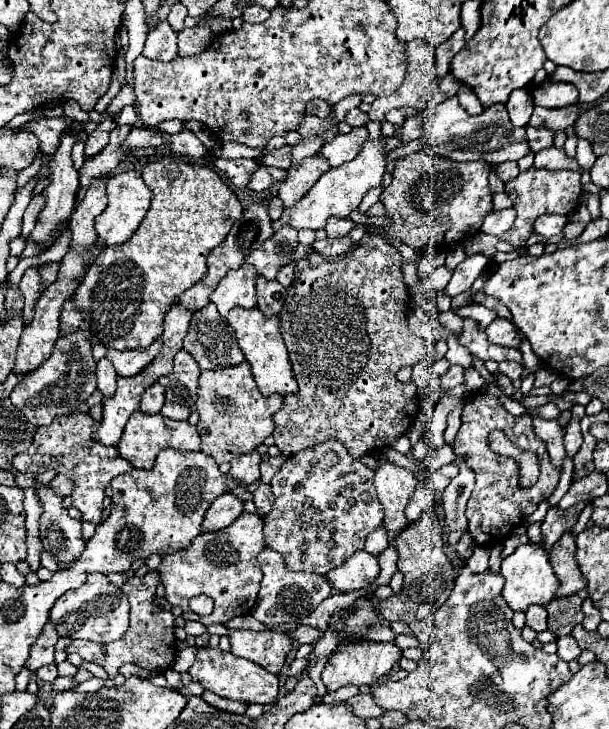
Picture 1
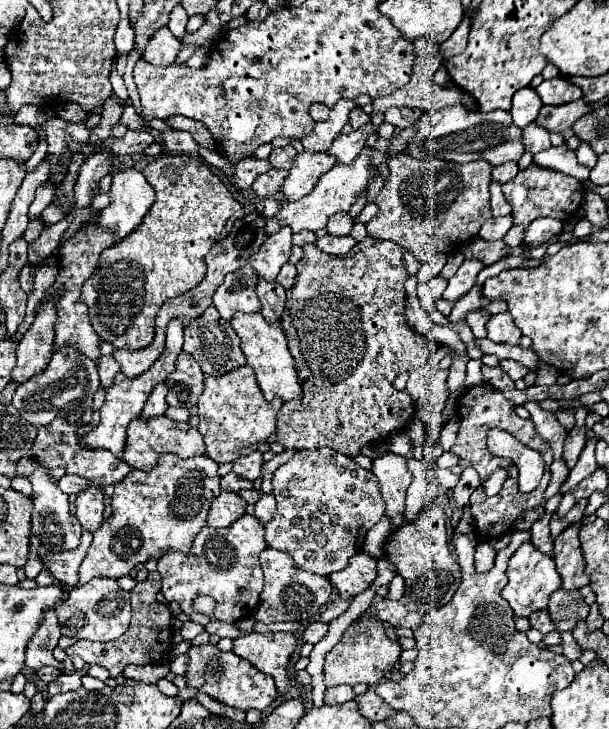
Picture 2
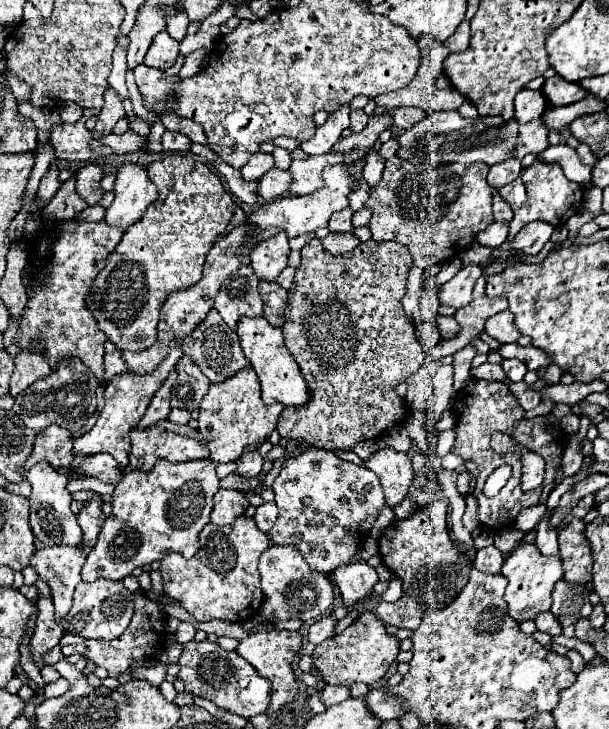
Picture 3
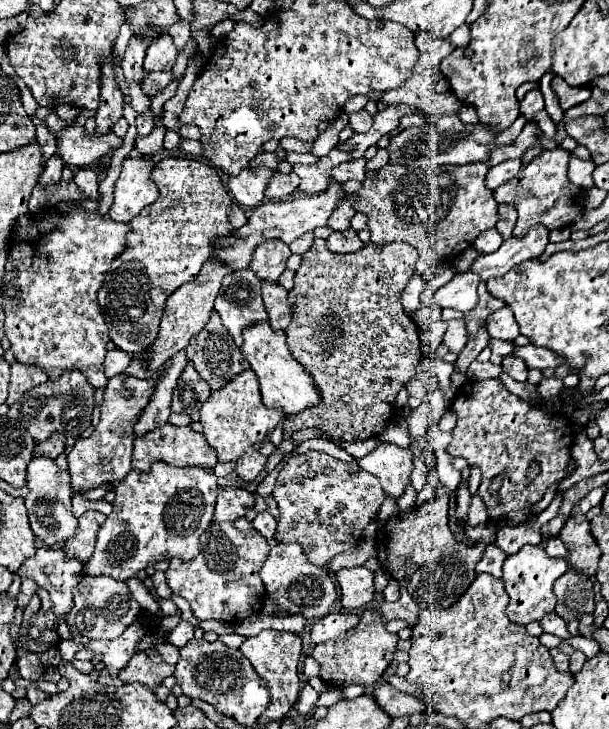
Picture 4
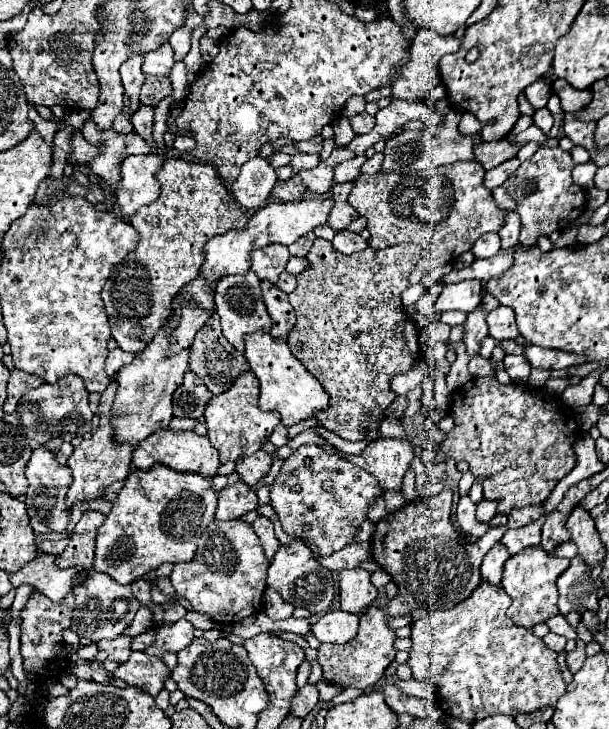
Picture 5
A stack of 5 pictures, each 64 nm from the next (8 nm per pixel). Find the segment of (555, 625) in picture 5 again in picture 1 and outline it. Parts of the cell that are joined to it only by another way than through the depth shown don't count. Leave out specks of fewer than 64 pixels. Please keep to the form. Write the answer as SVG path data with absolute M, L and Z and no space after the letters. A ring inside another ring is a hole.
M530 606L528 612L526 612L526 624L536 630L536 632L542 632L548 628L548 622L546 622L546 608L542 606Z

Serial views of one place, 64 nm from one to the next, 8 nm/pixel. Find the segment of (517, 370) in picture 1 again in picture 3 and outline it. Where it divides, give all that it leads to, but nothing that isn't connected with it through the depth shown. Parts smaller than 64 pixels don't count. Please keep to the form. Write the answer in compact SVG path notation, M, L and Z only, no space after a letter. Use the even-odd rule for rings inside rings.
M502 360L502 368L506 372L506 376L514 382L522 382L524 374L526 374L526 366L522 360Z

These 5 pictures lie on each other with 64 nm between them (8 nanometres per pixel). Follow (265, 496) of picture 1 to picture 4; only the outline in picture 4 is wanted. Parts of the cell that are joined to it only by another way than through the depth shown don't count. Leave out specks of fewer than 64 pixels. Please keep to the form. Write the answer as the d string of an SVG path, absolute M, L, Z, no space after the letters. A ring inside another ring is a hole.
M264 510L264 512L260 512L256 518L254 518L254 528L258 530L258 534L262 534L268 542L274 542L274 532L276 532L276 520L274 520L274 516L268 512L268 510Z

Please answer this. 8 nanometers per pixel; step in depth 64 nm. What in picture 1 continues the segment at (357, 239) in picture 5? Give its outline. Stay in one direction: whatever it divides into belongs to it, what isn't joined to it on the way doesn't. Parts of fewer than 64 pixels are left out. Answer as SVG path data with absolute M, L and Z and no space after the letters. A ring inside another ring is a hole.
M348 236L346 238L324 238L324 240L316 240L312 244L312 248L322 256L332 258L332 256L340 256L340 254L348 252L352 248L352 244L354 242Z

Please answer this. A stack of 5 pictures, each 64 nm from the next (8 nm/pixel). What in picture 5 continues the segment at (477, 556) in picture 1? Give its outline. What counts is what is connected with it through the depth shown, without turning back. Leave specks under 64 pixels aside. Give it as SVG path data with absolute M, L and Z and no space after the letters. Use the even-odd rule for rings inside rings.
M498 542L486 556L484 556L484 562L482 562L482 578L484 582L492 584L492 586L500 586L500 580L502 580L502 568L504 568L504 562L510 558L510 554L506 552L506 548L502 548L502 544Z

